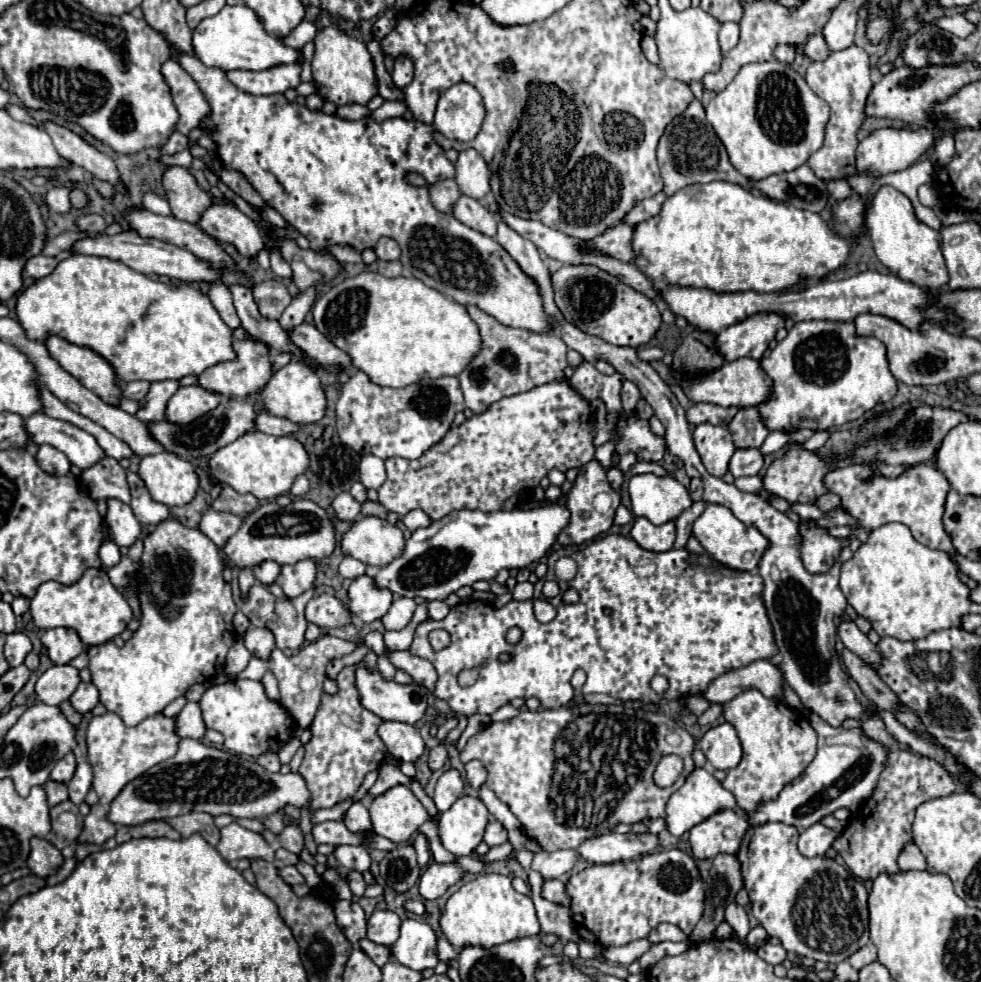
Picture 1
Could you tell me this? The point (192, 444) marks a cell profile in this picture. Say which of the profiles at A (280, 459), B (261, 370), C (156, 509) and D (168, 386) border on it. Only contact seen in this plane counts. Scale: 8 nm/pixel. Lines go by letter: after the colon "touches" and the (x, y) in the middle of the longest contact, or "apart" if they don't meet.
A: touches (231, 442)
B: touches (237, 397)
C: apart
D: touches (155, 420)

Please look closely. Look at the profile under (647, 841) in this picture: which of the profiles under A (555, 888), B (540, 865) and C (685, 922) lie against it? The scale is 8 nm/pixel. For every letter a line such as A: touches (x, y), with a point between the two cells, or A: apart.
A: apart
B: touches (578, 854)
C: touches (621, 860)

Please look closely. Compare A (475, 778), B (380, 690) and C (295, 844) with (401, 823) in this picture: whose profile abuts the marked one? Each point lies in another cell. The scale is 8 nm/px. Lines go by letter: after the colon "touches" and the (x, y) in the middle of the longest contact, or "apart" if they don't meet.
A: apart
B: apart
C: apart

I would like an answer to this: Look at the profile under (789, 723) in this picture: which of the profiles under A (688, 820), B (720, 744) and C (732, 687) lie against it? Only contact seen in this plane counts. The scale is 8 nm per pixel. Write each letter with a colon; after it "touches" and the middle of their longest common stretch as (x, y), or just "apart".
A: touches (731, 793)
B: touches (740, 744)
C: touches (759, 691)

